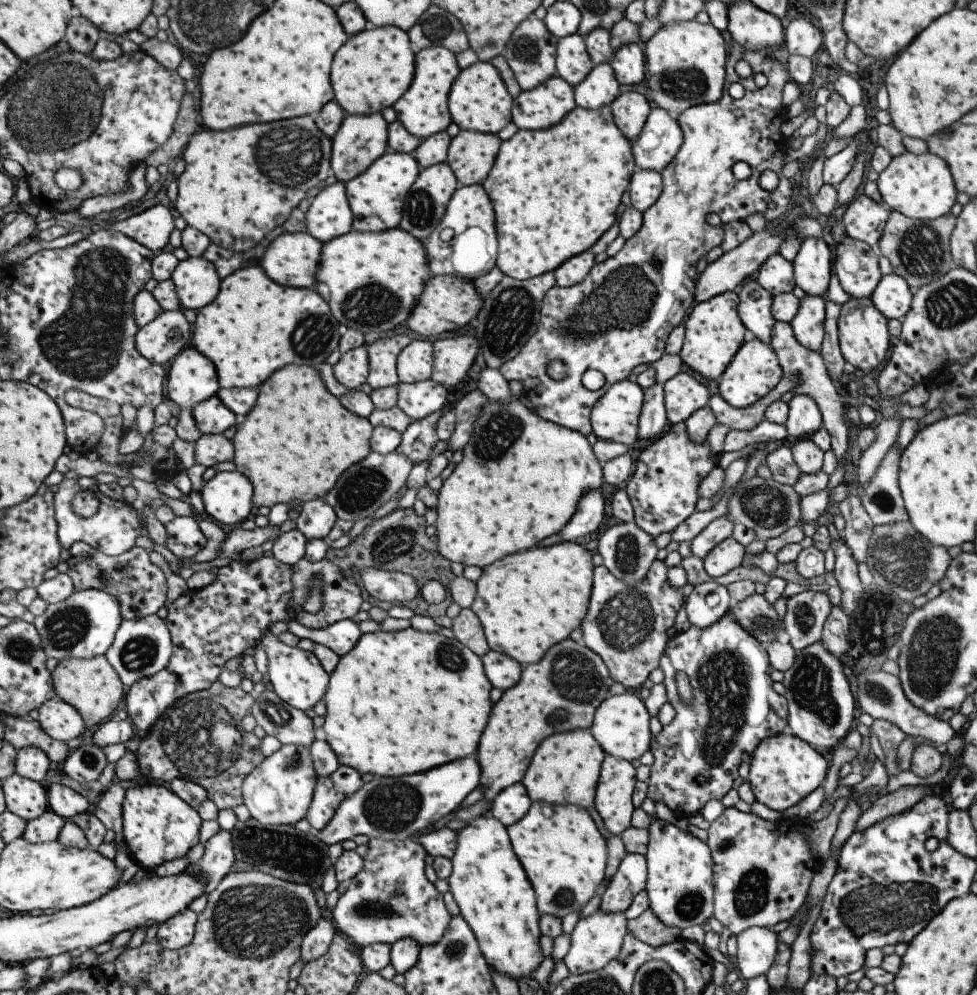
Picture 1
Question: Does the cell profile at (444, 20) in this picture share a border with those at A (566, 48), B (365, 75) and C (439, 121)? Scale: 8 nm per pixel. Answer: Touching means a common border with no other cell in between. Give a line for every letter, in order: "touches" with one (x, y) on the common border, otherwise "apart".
A: apart
B: touches (409, 41)
C: touches (437, 45)

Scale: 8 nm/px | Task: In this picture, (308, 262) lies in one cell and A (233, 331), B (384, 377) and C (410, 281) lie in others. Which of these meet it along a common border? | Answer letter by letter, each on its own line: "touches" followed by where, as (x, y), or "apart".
A: touches (279, 283)
B: apart
C: touches (317, 265)

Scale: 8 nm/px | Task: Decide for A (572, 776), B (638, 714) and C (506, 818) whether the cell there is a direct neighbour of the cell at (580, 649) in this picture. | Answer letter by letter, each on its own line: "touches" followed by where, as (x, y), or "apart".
A: touches (542, 739)
B: touches (595, 708)
C: touches (501, 790)

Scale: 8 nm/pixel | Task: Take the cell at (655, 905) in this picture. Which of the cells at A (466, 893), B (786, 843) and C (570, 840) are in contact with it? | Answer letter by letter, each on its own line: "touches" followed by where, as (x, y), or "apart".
A: apart
B: touches (711, 876)
C: apart

